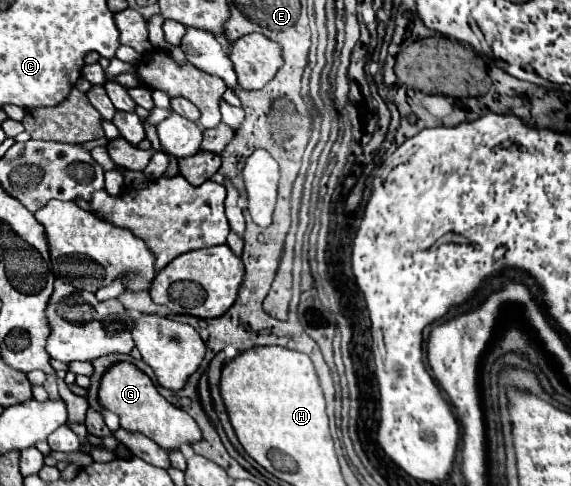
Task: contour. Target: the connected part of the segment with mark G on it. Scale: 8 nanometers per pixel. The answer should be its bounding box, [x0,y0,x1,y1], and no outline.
[98,363,202,451]

